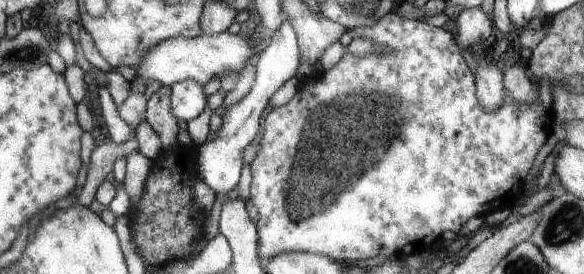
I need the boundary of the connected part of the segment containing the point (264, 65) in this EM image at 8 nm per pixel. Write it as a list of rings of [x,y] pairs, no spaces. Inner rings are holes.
[[[286,18],[283,25],[273,32],[267,47],[259,55],[256,63],[256,78],[251,89],[243,99],[223,108],[221,111],[223,125],[215,139],[205,142],[194,150],[198,175],[215,191],[216,196],[225,195],[239,185],[244,168],[243,153],[249,145],[256,143],[255,137],[261,132],[261,125],[264,125],[263,111],[265,107],[271,105],[272,97],[279,87],[296,77],[301,60],[302,55],[294,23]]]

